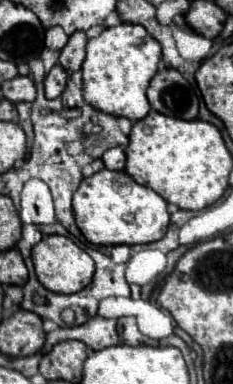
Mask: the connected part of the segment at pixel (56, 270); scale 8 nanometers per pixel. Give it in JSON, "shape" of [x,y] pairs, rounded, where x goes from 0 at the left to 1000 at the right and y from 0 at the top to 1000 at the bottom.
{"shape":[[[258,609],[180,620],[137,646],[137,682],[146,682],[172,740],[189,750],[206,750],[223,760],[258,760],[258,766],[343,760],[352,750],[369,750],[386,740],[386,729],[403,719],[403,677],[352,646],[335,646],[292,615],[258,615]]]}

